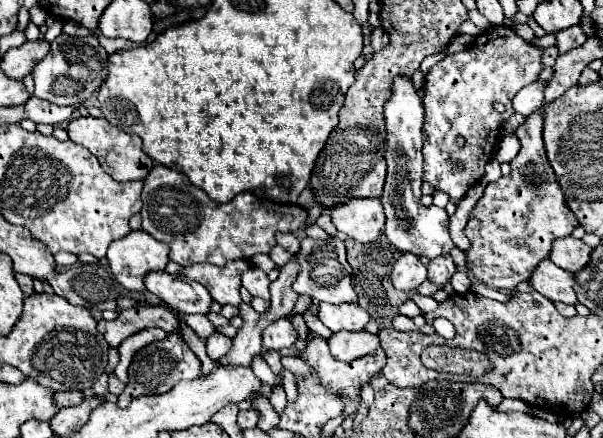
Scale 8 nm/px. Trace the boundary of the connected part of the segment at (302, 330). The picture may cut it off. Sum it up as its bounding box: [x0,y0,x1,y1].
[292,314,310,340]

